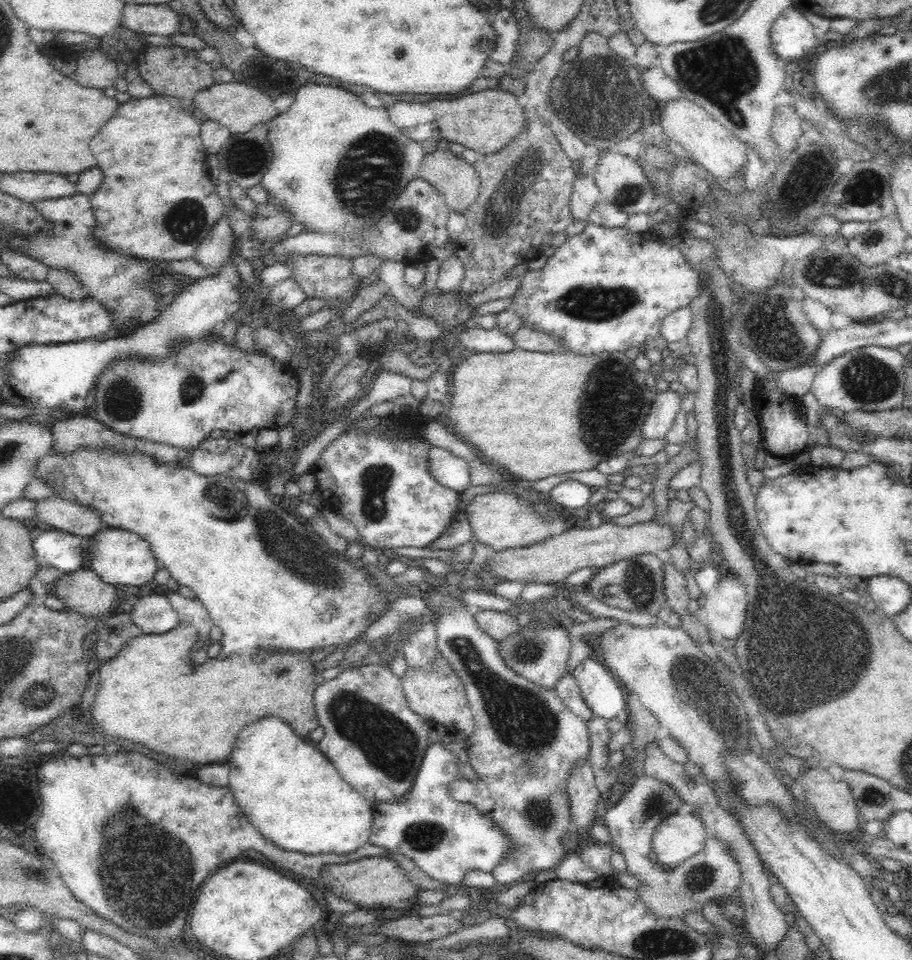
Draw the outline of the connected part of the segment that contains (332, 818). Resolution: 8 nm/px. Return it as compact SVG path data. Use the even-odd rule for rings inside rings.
M264 717L248 724L232 748L228 788L238 800L246 818L276 846L309 855L338 855L354 852L369 842L373 803L367 801L336 771L336 767L306 738L299 737L290 725L276 717Z

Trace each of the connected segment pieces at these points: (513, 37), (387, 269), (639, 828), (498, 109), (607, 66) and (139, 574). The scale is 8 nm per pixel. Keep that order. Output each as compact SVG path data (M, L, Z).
M509 8L500 9L494 15L488 12L486 20L488 25L494 29L497 37L496 47L488 58L507 66L514 57L518 45L520 36L519 22Z
M381 258L380 266L376 268L378 280L382 280L387 292L394 296L399 304L406 306L407 310L414 310L420 306L422 295L416 292L407 282L404 276L405 264L394 262L387 258Z
M636 772L634 781L628 788L621 792L618 802L610 807L605 815L604 824L608 827L611 836L611 844L623 854L626 861L626 870L640 881L638 897L646 903L648 912L655 914L658 918L680 918L689 911L702 911L706 901L720 902L722 900L740 899L739 890L742 888L742 865L736 861L733 852L725 844L711 835L705 837L705 846L698 855L691 856L689 860L680 864L675 872L664 870L657 862L653 864L648 860L651 851L651 842L656 827L668 817L678 814L680 806L685 803L677 795L671 784L666 784L651 774Z
M496 88L474 92L470 96L462 96L456 100L430 100L427 105L434 110L433 124L436 124L437 138L445 138L450 143L462 144L465 148L474 150L479 157L498 152L524 130L525 112L524 108L518 105L516 98L517 96L511 92Z
M588 32L579 44L576 58L570 62L561 61L560 70L549 89L549 108L584 144L595 146L602 153L615 150L632 133L642 131L642 120L651 116L653 106L644 88L637 60L627 61L610 50L604 36Z
M110 527L96 532L89 538L90 568L104 581L111 585L126 586L150 585L159 570L157 560L150 545L134 532Z

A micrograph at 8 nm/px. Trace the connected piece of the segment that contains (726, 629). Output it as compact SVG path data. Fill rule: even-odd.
M725 573L701 601L701 616L711 632L736 638L746 618L747 590L737 575Z

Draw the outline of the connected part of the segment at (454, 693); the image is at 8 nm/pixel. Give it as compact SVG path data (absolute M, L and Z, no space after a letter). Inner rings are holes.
M440 657L436 664L428 670L408 669L401 681L406 693L406 700L414 712L426 717L430 722L454 728L457 733L462 732L467 737L474 732L475 722L464 685L444 657Z

